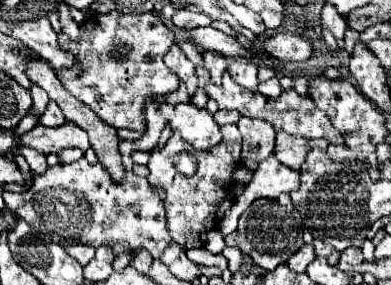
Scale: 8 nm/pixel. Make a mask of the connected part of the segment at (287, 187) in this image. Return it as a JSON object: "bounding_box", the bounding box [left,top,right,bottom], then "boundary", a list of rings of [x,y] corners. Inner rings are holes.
{"bounding_box":[220,155,300,235],"boundary":[[[274,155],[260,161],[252,181],[246,185],[244,193],[234,199],[232,207],[224,213],[220,223],[222,235],[230,235],[238,227],[238,217],[252,205],[256,199],[274,199],[282,193],[292,193],[300,185],[300,173],[282,165]]]}

